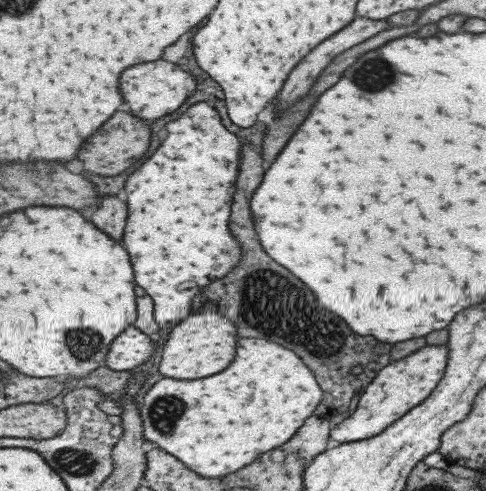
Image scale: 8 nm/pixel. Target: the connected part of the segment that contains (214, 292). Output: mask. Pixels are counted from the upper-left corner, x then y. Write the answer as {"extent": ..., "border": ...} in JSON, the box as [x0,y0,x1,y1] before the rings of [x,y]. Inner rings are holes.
{"extent":[203,146,391,416],"border":[[[245,146],[243,154],[245,156],[241,180],[237,182],[237,194],[233,202],[233,232],[243,242],[245,252],[251,252],[253,258],[249,258],[247,254],[247,258],[243,258],[243,264],[237,266],[233,274],[229,274],[223,280],[212,282],[203,292],[209,300],[219,306],[219,310],[223,310],[225,316],[229,314],[229,318],[237,322],[237,328],[241,330],[239,334],[243,338],[247,332],[247,338],[269,338],[273,342],[289,346],[291,350],[297,350],[297,354],[305,358],[305,366],[309,366],[313,374],[317,374],[321,390],[325,390],[325,398],[317,412],[321,416],[327,410],[331,414],[341,414],[349,408],[353,392],[364,392],[377,372],[382,370],[385,364],[389,364],[391,346],[375,342],[371,336],[353,336],[353,332],[347,330],[341,318],[337,318],[337,322],[325,322],[327,316],[321,316],[321,304],[315,302],[315,294],[293,272],[277,264],[263,250],[259,234],[255,230],[251,198],[265,178],[265,160],[251,146]],[[353,366],[361,366],[361,372],[351,378],[349,370]]]}

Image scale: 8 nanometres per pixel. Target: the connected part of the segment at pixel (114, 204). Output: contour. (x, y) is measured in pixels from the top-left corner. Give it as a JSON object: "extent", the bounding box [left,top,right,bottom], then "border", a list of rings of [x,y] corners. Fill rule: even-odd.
{"extent":[93,196,129,240],"border":[[[115,196],[103,198],[103,204],[93,214],[93,222],[101,226],[101,230],[105,230],[111,238],[117,240],[123,240],[127,218],[129,218],[127,204]]]}

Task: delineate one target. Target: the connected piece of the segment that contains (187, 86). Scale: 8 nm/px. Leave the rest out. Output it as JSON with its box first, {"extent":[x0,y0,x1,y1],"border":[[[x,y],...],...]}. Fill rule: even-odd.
{"extent":[121,60,199,120],"border":[[[157,60],[157,62],[133,66],[133,70],[127,70],[121,80],[121,90],[133,114],[137,114],[139,118],[147,118],[147,120],[163,118],[179,110],[187,102],[189,96],[197,90],[197,86],[199,82],[191,72],[183,70],[179,64],[173,64],[169,60]]]}

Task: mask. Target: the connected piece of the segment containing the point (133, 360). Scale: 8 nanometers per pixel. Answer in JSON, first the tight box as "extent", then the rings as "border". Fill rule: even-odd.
{"extent":[107,327,156,372],"border":[[[130,327],[111,345],[107,361],[108,367],[115,371],[135,372],[135,370],[139,370],[139,367],[142,364],[149,363],[153,354],[155,354],[156,342],[154,341],[154,338],[144,331],[138,330],[136,327]]]}

